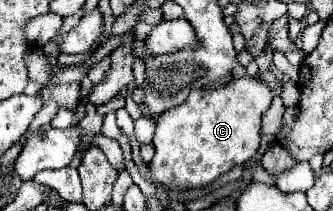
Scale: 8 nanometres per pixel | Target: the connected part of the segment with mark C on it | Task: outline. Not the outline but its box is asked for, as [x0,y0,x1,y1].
[150,77,270,189]

